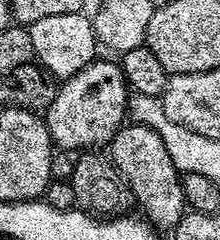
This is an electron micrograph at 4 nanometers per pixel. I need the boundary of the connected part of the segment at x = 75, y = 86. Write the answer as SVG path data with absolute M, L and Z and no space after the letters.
M97 58L76 76L71 76L59 85L56 97L52 99L52 105L46 110L48 129L52 135L52 143L57 149L60 148L84 148L80 150L100 150L103 146L111 145L116 137L116 131L125 123L128 111L128 98L130 89L124 81L124 70L119 63L112 60Z

